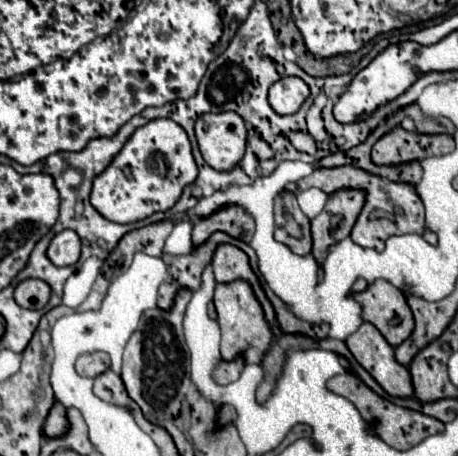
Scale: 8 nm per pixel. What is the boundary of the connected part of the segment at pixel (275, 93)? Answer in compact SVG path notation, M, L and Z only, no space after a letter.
M284 76L268 90L268 102L278 114L294 114L310 96L306 82L298 76Z

